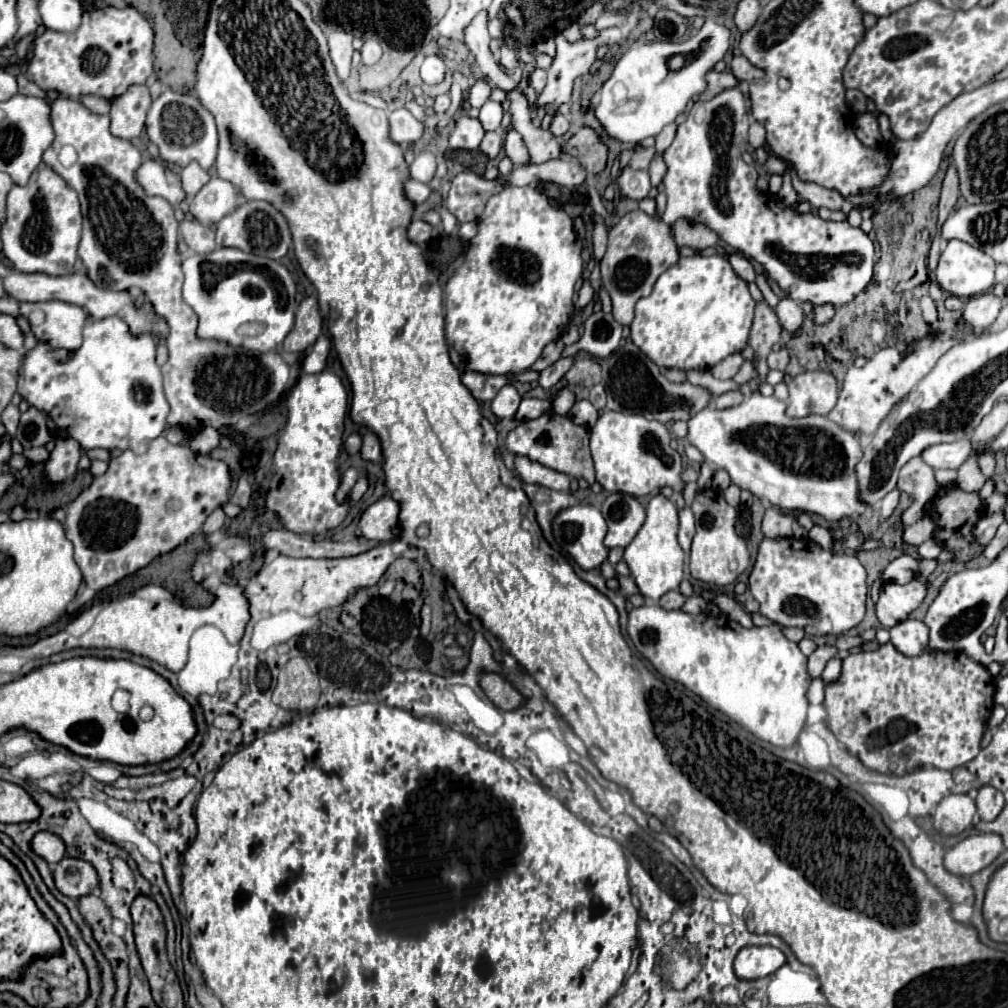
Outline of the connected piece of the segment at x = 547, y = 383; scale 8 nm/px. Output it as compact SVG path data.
M561 357L557 363L553 363L553 365L549 365L547 369L543 369L543 371L539 373L539 385L541 385L543 389L551 389L551 387L559 385L561 379L563 379L563 375L571 369L573 361L575 361L575 357Z

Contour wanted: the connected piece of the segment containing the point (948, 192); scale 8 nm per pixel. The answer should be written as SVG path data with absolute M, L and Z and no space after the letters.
M951 165L945 173L945 179L943 179L943 189L941 189L941 201L939 201L939 227L943 225L943 221L947 219L949 211L955 207L957 203L957 197L959 197L959 179L957 179L957 171L955 167Z

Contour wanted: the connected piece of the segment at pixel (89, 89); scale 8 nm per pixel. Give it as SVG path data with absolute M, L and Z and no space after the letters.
M127 5L123 9L103 7L97 11L89 11L83 15L83 23L73 33L45 31L35 39L33 59L25 77L39 85L43 91L59 91L61 95L79 99L83 95L97 95L105 99L115 99L127 91L133 83L145 83L153 75L153 29L149 21L133 7Z

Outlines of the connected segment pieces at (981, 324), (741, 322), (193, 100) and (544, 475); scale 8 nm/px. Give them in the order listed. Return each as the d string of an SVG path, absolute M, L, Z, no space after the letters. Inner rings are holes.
M987 291L987 293L971 297L965 305L963 315L965 315L965 321L973 325L975 329L985 329L997 319L1001 307L1003 307L1003 299Z
M721 255L679 257L679 261L657 279L651 295L641 297L637 301L635 319L631 323L631 341L639 345L639 349L643 349L643 353L659 367L677 367L683 371L689 369L709 371L727 355L743 351L753 323L753 309L755 301L749 295L747 283L735 275L733 267L725 257Z
M165 89L151 105L147 113L145 131L149 141L157 145L161 159L187 167L191 161L197 161L203 169L209 169L217 157L217 129L213 115L201 105L197 95L181 95L171 89Z
M515 455L515 469L521 475L521 479L525 483L535 483L535 485L543 485L547 489L555 489L555 491L569 491L569 481L571 477L559 471L553 471L549 467L543 467L537 461L531 461L527 457Z

